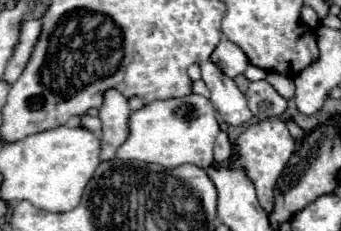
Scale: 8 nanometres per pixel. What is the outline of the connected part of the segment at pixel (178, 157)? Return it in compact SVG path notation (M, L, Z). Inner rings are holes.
M190 94L184 98L158 100L144 106L138 112L132 112L130 136L118 148L116 156L120 160L140 160L150 164L160 164L164 168L182 166L188 162L200 168L208 168L212 164L212 150L214 150L214 140L218 132L220 132L220 126L216 122L216 110L212 108L208 98ZM184 108L190 108L186 116L180 114L180 110Z

